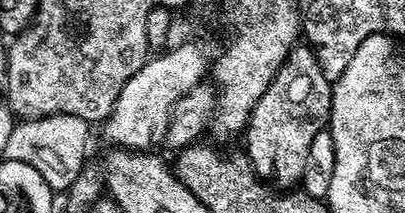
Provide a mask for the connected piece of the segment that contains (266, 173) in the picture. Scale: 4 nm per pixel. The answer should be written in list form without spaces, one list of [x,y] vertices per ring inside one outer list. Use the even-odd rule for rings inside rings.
[[[265,92],[253,106],[243,132],[248,170],[258,180],[269,183],[273,179],[281,185],[297,182],[305,171],[309,149],[320,131],[318,122],[307,127],[307,121],[303,119],[287,119],[287,103],[273,103],[273,93]]]

